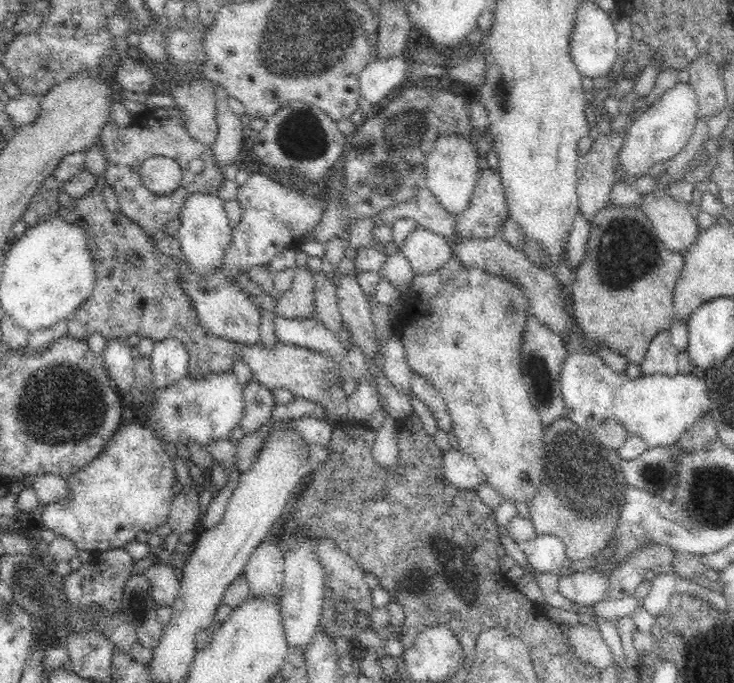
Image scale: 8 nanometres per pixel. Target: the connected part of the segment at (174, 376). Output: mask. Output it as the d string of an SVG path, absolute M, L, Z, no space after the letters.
M176 338L158 342L150 360L154 369L154 384L158 390L174 386L188 377L189 355Z

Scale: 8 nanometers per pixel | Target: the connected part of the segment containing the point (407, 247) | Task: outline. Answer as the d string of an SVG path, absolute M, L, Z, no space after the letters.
M426 228L416 230L402 248L416 275L439 270L451 258L448 238Z

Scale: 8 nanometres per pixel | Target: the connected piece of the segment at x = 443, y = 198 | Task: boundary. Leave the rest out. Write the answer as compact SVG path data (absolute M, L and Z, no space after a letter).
M444 133L428 151L424 160L427 189L436 196L437 202L453 216L460 214L475 189L481 171L478 169L477 146L466 133Z

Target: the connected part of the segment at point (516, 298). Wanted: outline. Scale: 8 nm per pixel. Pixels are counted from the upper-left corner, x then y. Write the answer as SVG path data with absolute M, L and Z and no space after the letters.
M466 267L457 273L455 278L448 280L447 286L444 291L436 298L432 298L429 302L430 315L420 314L420 317L413 321L410 326L403 330L402 334L399 333L402 346L404 347L406 359L408 359L407 365L410 371L416 371L428 378L428 381L434 385L434 388L438 389L440 395L444 397L448 412L452 417L452 427L458 438L459 449L464 454L470 455L476 466L482 471L482 474L486 477L485 484L492 487L492 490L500 494L501 502L509 502L513 506L520 506L520 504L526 504L530 507L530 504L534 502L537 495L541 492L541 480L543 469L543 436L545 432L545 426L542 424L542 419L536 410L536 407L532 404L529 397L529 390L526 386L523 374L520 370L520 346L522 346L522 331L525 318L530 315L529 304L525 301L520 289L502 281L496 279L496 277L490 277L484 274L484 271L478 271L476 267Z

